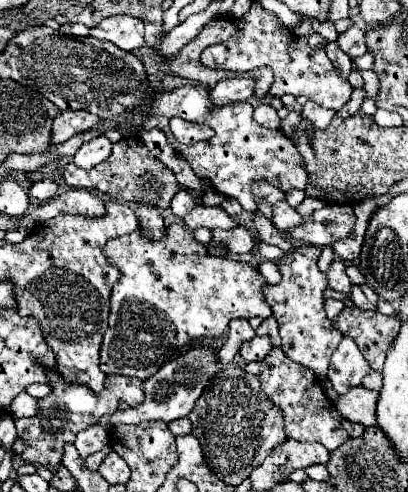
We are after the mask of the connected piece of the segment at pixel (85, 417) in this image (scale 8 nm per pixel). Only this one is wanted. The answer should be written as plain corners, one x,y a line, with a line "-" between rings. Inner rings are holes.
50,369
50,373
46,373
46,375
48,375
48,385
50,385
52,393
38,399
38,413
34,417
16,419
16,437
26,443
26,451
20,453
18,457
24,459
26,463
42,465
48,469
60,465
62,445
72,443
78,431
98,423
102,415
114,413
118,409
118,401
128,403
129,407
138,407
144,403
142,381
138,381
134,377
106,375
104,389
96,395
92,389
86,389
86,385
64,381
58,371

